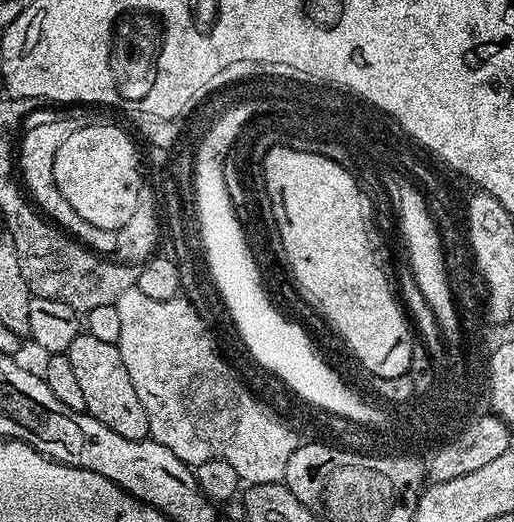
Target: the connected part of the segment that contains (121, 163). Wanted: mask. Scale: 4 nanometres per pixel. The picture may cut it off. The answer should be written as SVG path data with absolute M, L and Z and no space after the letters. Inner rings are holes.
M86 122L84 125L82 125L78 129L78 131L76 131L75 133L71 133L71 137L67 137L67 141L63 141L63 143L59 145L59 153L55 153L55 185L59 185L59 193L63 193L63 197L67 197L67 202L70 203L71 209L75 209L75 213L79 213L79 217L83 217L83 221L91 221L91 225L96 225L96 227L99 229L107 229L108 231L117 232L119 228L121 228L123 225L127 225L127 221L135 213L135 205L139 205L139 193L141 192L141 189L143 186L143 180L141 180L141 161L143 165L142 156L141 156L141 159L139 156L137 156L137 147L135 144L133 144L132 137L129 136L128 133L125 132L123 128L116 127L116 125L113 123L88 123Z

